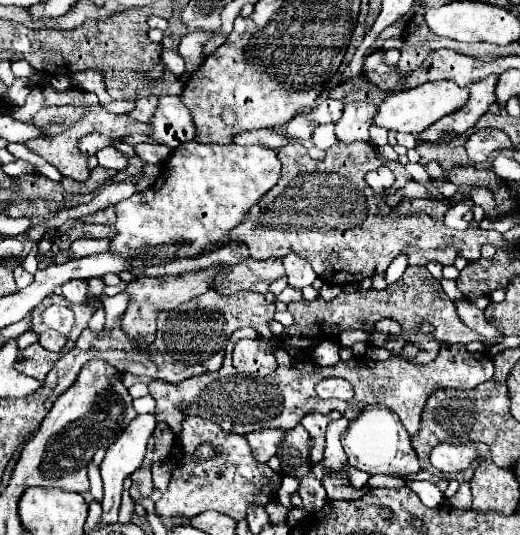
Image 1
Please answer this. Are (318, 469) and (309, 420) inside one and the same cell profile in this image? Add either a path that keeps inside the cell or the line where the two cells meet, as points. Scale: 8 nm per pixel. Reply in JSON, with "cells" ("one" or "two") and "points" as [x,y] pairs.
{"cells":"two","points":[[313,463],[320,463],[324,461],[324,450],[326,445],[325,435],[327,432],[328,424],[342,417]]}

